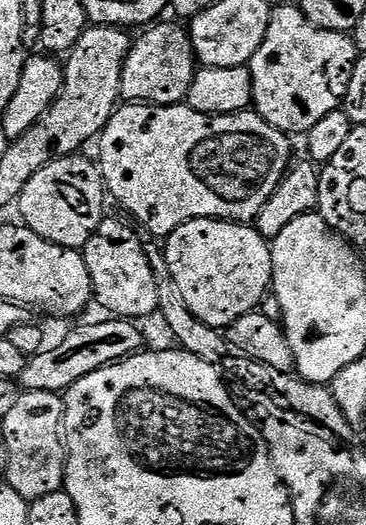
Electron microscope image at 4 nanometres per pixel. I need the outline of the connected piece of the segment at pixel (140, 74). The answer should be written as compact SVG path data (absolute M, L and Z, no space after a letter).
M155 24L147 28L142 38L135 40L128 51L128 59L124 59L124 67L120 75L121 100L126 103L139 105L176 105L185 102L188 87L196 72L194 48L190 42L189 32L178 25Z

